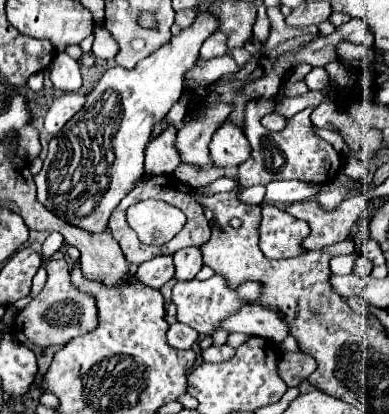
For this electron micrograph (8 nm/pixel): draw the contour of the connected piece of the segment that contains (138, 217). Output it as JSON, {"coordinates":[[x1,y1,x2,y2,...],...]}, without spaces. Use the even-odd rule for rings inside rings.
{"coordinates":[[148,199,130,206,126,210,126,220,144,244,164,244,180,232,186,217,171,204]]}

